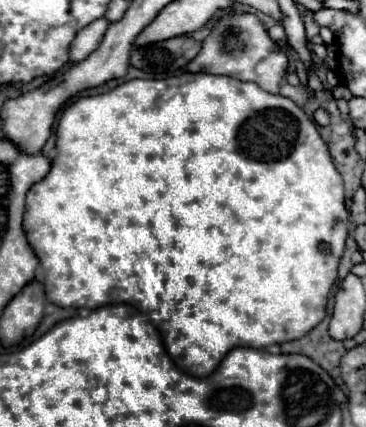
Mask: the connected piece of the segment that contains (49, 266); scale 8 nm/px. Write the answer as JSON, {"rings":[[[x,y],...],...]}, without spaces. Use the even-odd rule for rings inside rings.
{"rings":[[[181,74],[181,76],[173,76],[173,78],[163,78],[163,80],[129,80],[121,86],[117,86],[111,92],[99,94],[99,96],[87,96],[87,98],[79,98],[75,100],[71,106],[65,108],[65,112],[61,114],[59,126],[57,126],[57,156],[53,160],[53,168],[51,172],[37,184],[31,186],[31,190],[27,192],[27,210],[23,216],[23,228],[25,228],[25,236],[29,240],[29,244],[33,246],[39,262],[41,262],[41,278],[45,284],[45,292],[47,292],[47,300],[63,306],[63,308],[101,308],[103,304],[117,304],[117,302],[127,302],[131,306],[135,306],[141,314],[147,314],[149,322],[155,324],[155,328],[161,332],[163,344],[169,352],[169,356],[173,358],[175,366],[181,368],[183,374],[193,376],[193,378],[205,378],[209,376],[217,366],[219,360],[237,346],[247,346],[247,348],[267,348],[271,344],[283,344],[283,342],[291,342],[297,338],[303,338],[309,330],[313,330],[325,316],[327,316],[327,300],[329,300],[329,292],[337,280],[337,268],[339,268],[339,260],[341,254],[345,250],[345,240],[347,240],[347,222],[349,222],[349,212],[345,208],[345,192],[343,192],[343,180],[341,174],[337,172],[337,168],[333,166],[331,154],[327,150],[325,140],[319,136],[317,132],[317,124],[289,98],[281,96],[281,94],[269,94],[263,92],[255,82],[241,82],[237,78],[231,76],[213,76],[213,74]]]}

